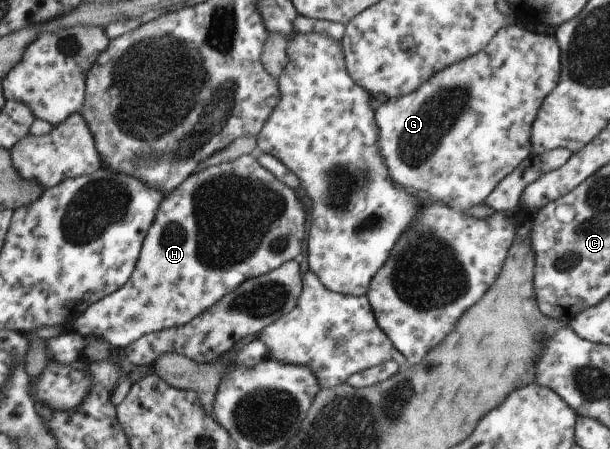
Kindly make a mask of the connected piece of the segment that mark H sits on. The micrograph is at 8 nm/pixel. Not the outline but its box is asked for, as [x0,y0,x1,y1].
[70,154,307,348]

